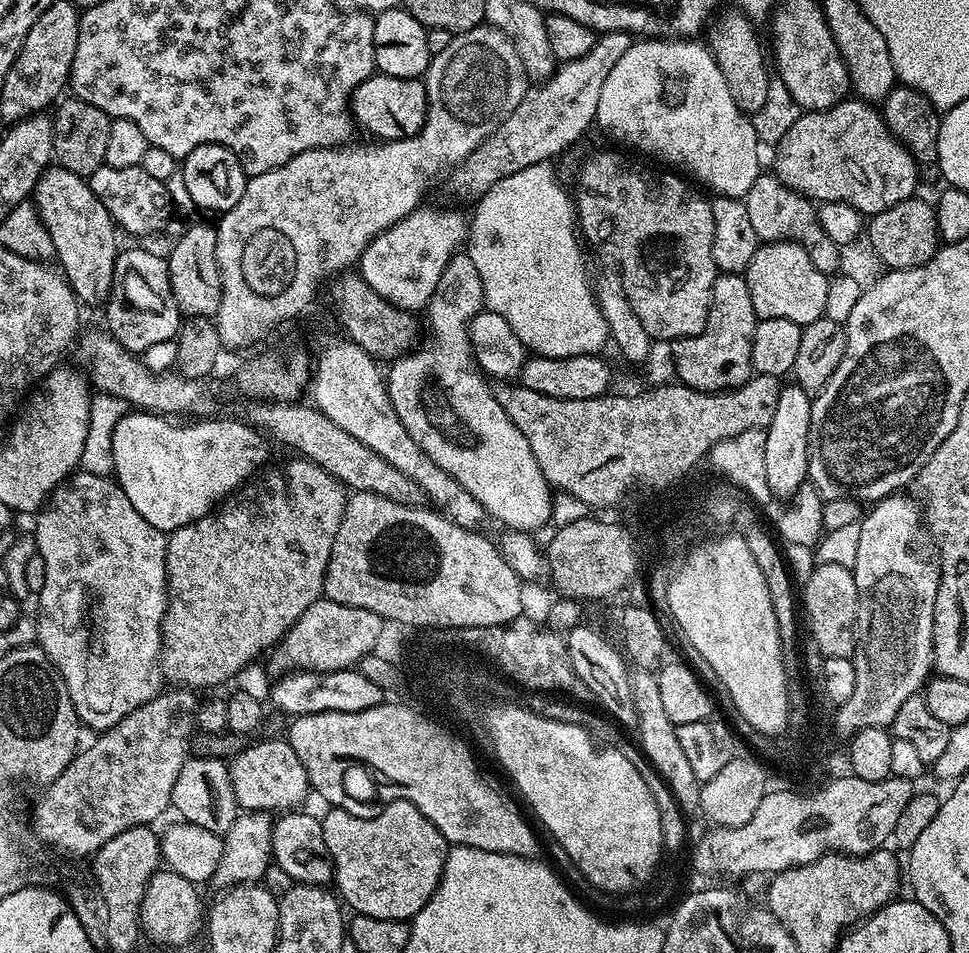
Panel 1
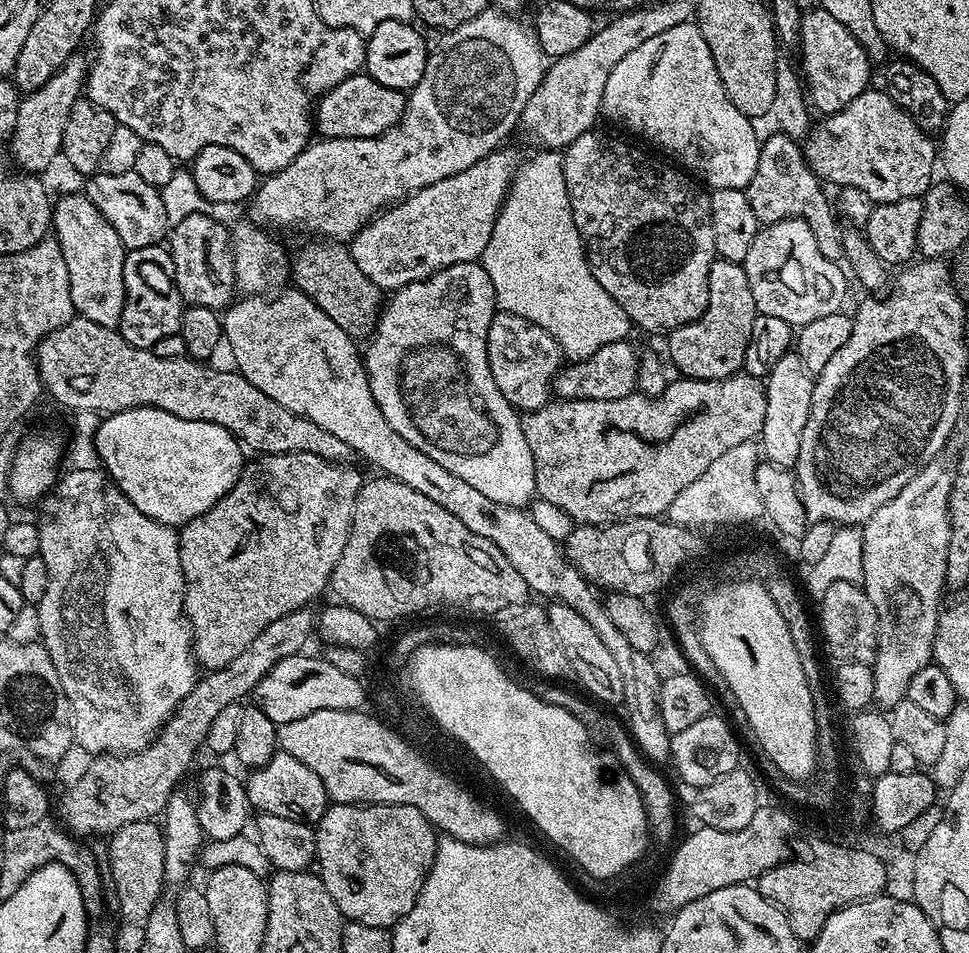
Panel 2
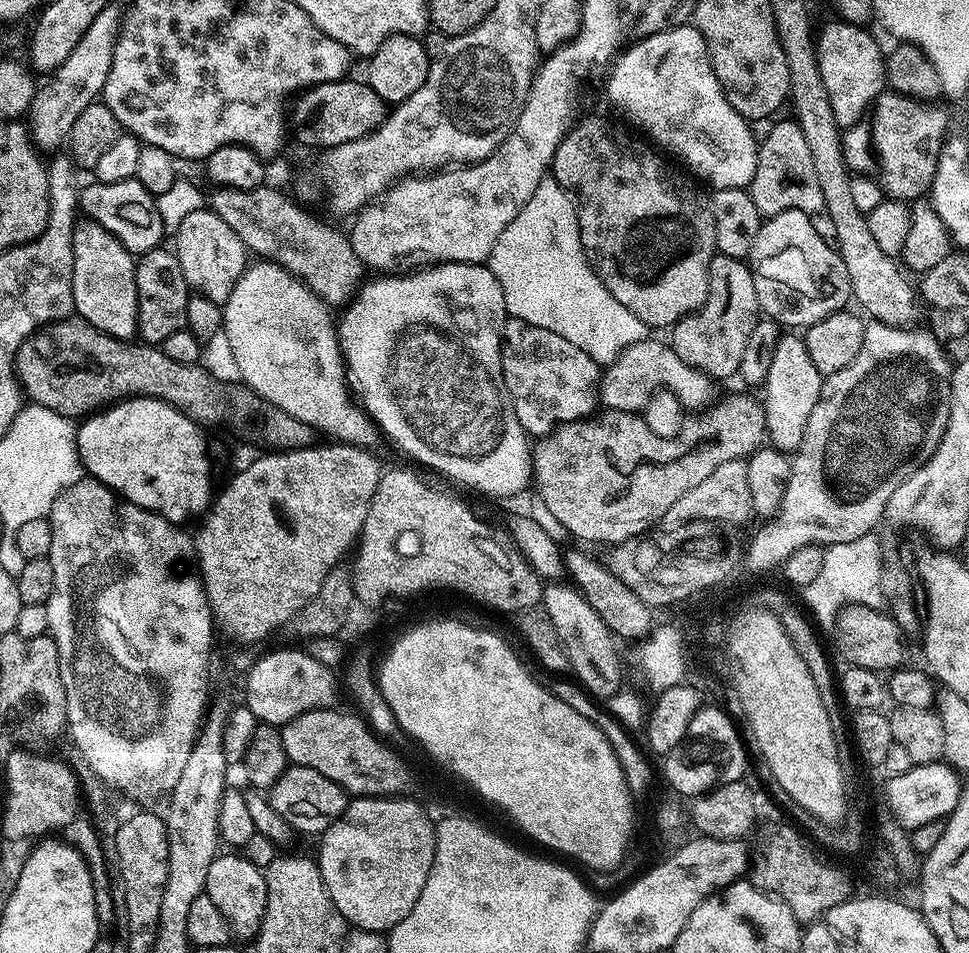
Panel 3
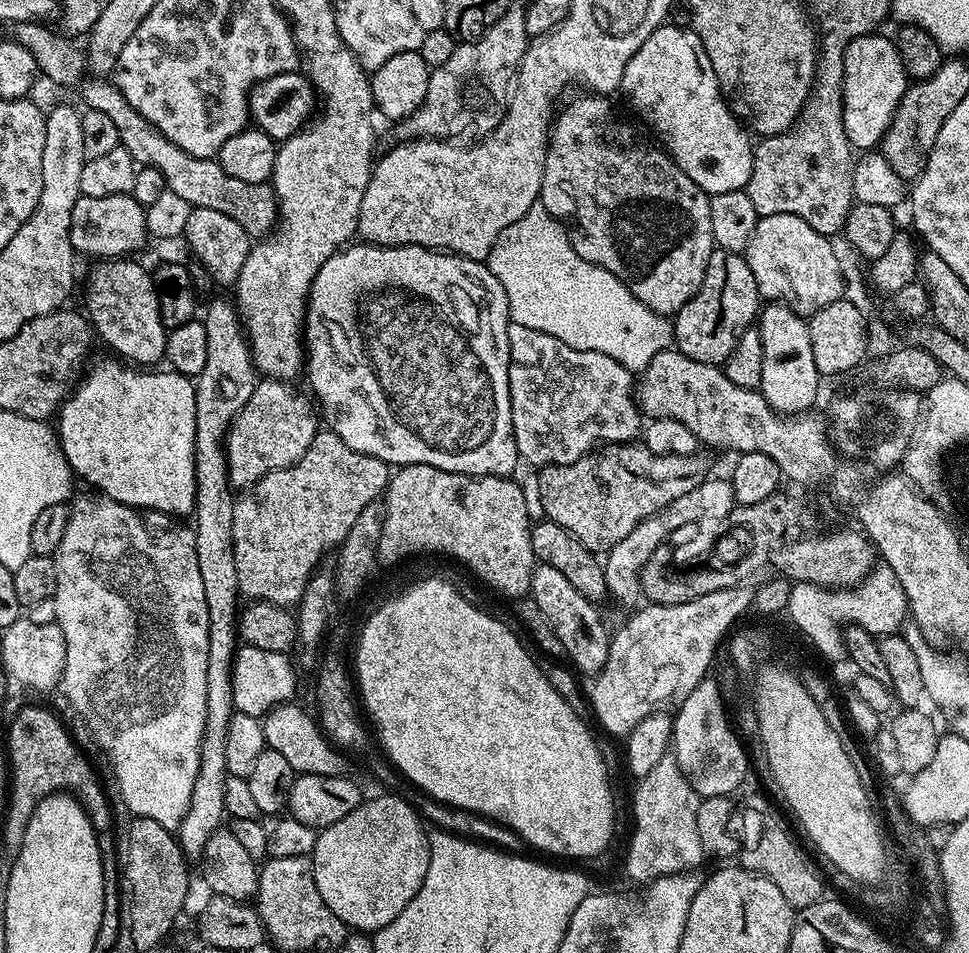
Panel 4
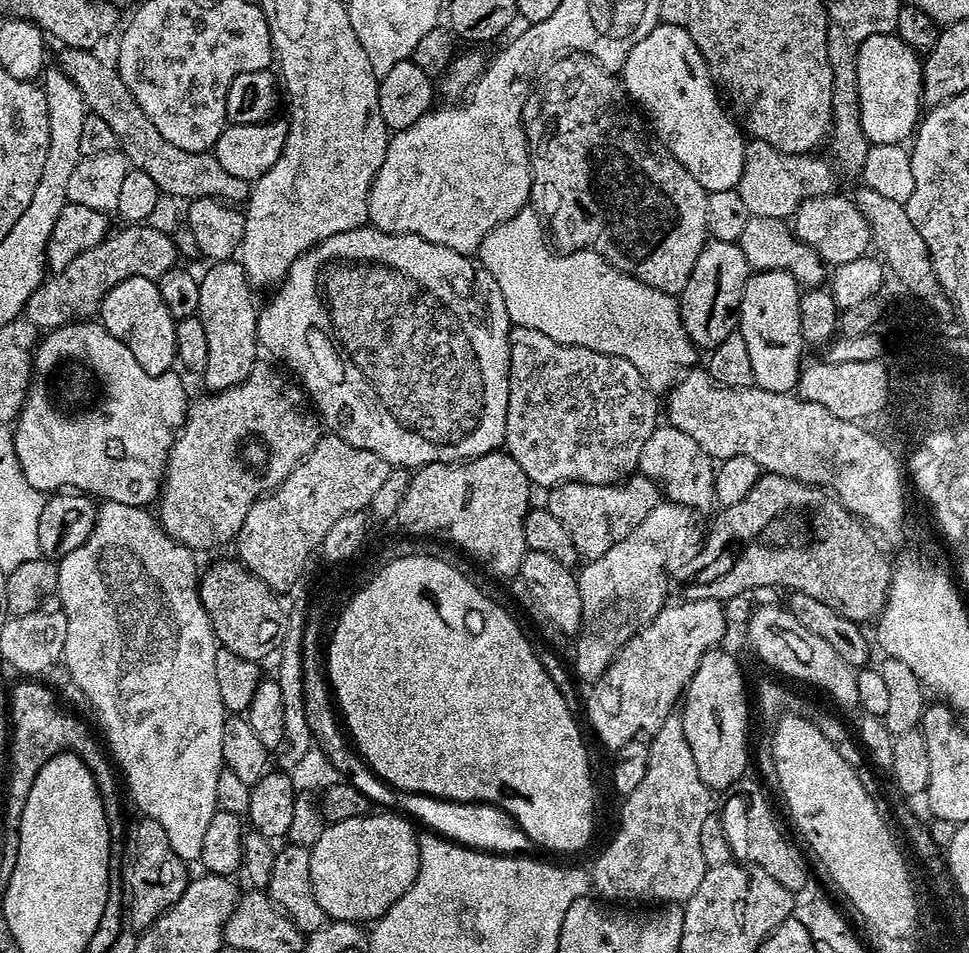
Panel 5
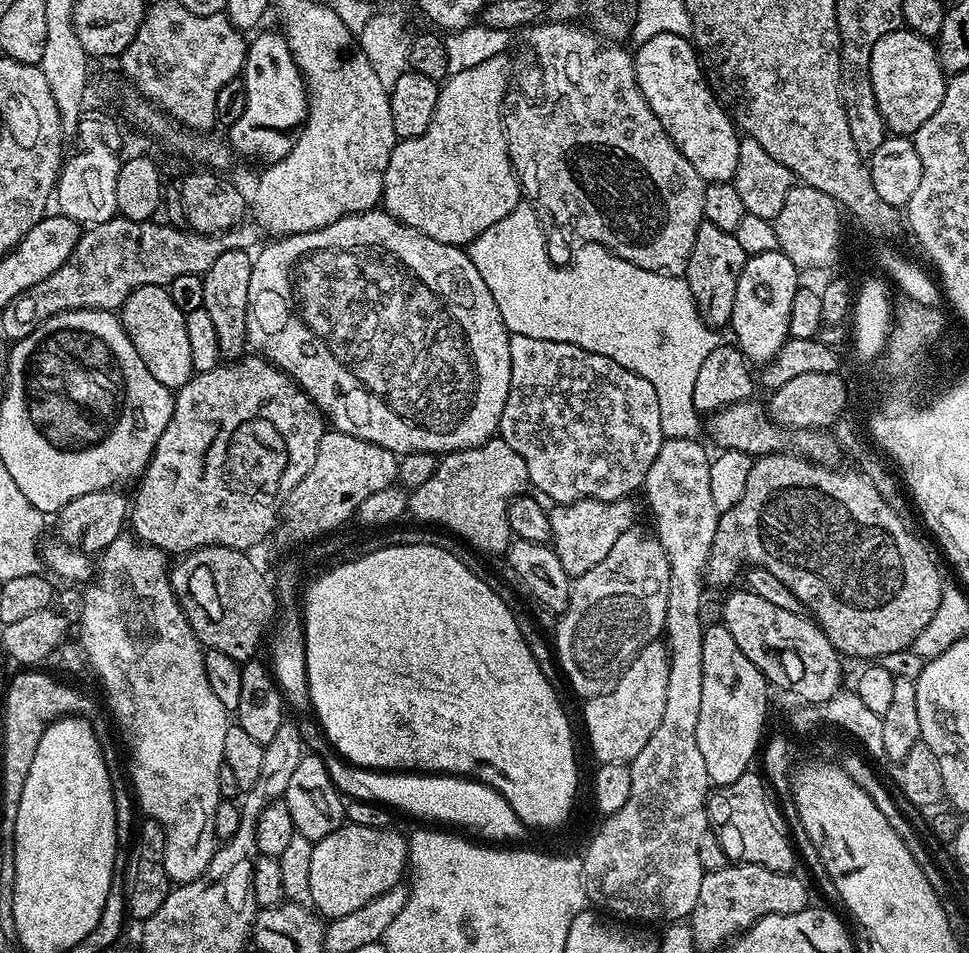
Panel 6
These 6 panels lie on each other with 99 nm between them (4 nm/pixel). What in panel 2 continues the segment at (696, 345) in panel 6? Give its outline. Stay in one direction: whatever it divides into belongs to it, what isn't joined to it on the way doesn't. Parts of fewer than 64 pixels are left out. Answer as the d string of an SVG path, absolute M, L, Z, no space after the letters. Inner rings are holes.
M540 150L537 153L529 164L527 161L517 169L508 196L504 199L504 207L496 216L482 263L486 274L490 274L497 305L503 311L521 316L523 320L546 330L556 339L565 357L592 356L607 344L625 339L629 335L630 321L614 298L610 298L610 294L598 286L590 270L584 243L580 241L578 226L574 226L574 214L570 210L563 155L556 150Z

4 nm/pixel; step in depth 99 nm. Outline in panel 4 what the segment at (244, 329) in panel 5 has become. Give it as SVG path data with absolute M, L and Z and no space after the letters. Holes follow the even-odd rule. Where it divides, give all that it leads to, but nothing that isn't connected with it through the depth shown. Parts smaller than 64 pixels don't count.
M222 298L214 299L208 306L205 314L202 314L204 325L206 326L206 363L205 369L202 374L195 377L195 506L193 508L194 517L196 516L196 524L194 523L194 550L198 550L198 570L202 573L202 590L206 590L206 610L210 614L210 654L206 654L206 730L202 738L202 746L200 747L200 765L198 766L198 778L194 782L194 790L190 794L190 806L186 810L186 814L182 818L180 827L178 829L178 839L180 841L180 849L184 855L189 858L200 858L204 855L204 847L206 842L210 842L210 838L222 826L220 819L225 819L226 813L224 810L224 795L226 794L226 778L228 777L228 767L226 766L226 730L230 730L230 718L234 711L234 690L232 689L232 663L236 657L236 649L238 647L238 572L234 566L234 504L236 501L233 494L231 484L228 480L228 457L227 457L227 434L228 428L232 424L233 418L241 412L242 407L250 400L250 395L253 394L258 383L258 374L255 370L255 364L252 361L252 354L249 350L247 337L244 334L243 325L239 319L239 313L236 311L235 305L228 299Z

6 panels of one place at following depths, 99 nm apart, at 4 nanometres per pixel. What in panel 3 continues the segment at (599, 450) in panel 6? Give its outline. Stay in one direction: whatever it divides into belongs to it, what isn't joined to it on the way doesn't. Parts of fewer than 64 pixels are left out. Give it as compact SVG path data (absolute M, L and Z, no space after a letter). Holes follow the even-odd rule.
M505 319L500 345L504 385L512 399L514 414L532 438L547 438L561 425L584 422L601 399L602 368L586 350L566 342L562 334Z

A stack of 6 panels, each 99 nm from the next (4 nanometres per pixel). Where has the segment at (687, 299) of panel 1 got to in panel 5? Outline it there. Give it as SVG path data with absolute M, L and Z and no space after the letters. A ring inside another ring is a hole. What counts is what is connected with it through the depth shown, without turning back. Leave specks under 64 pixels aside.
M565 54L552 61L551 72L552 108L531 109L524 121L532 167L531 207L540 213L551 239L564 247L561 249L596 252L638 282L679 294L690 270L694 270L694 262L698 262L698 254L702 254L702 246L710 239L706 226L708 193L653 135L624 91L619 75L607 72L583 54Z

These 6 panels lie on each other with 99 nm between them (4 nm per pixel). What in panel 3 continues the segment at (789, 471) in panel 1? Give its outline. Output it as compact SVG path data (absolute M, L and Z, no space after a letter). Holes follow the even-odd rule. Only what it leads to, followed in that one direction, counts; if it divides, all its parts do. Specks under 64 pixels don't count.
M781 335L780 341L774 346L770 374L766 374L762 385L764 426L771 447L785 454L795 453L796 447L802 442L802 434L806 434L806 422L810 422L810 410L814 410L814 402L818 402L821 383L820 371L816 369L814 362L810 362L810 354L804 345L803 335Z

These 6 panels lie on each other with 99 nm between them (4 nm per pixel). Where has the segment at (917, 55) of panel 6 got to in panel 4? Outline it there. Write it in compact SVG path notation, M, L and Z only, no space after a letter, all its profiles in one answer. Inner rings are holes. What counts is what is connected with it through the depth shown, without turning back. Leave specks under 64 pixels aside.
M869 34L866 36L859 36L858 38L854 38L854 42L850 42L850 46L844 55L844 81L842 82L842 102L844 105L842 106L842 122L844 123L844 129L846 130L846 138L848 139L849 144L852 145L853 149L856 150L872 150L875 149L877 145L881 143L881 141L883 141L886 130L892 121L892 115L896 113L896 107L900 105L902 94L908 89L908 85L910 83L908 75L906 74L906 70L902 66L902 58L896 49L895 39L888 37L887 40L886 37L880 35L881 34Z

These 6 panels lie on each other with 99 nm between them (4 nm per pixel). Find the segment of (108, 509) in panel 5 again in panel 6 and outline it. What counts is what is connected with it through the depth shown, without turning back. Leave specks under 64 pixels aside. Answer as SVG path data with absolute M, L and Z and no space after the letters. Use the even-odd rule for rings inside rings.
M132 534L116 537L99 553L94 582L84 588L78 644L87 667L96 671L104 687L113 718L128 735L128 744L132 747L130 784L134 789L134 800L147 819L156 820L162 826L166 874L169 881L177 885L197 880L212 861L212 847L217 843L212 825L214 810L218 810L222 799L218 770L224 767L224 743L230 714L222 702L218 702L214 690L210 690L210 682L206 682L205 649L176 600L169 571L170 560L164 550L146 544Z

